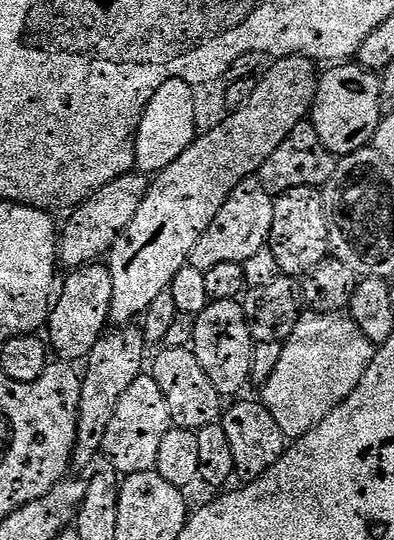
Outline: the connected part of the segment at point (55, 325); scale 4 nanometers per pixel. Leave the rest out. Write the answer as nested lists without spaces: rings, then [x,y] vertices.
[[[93,262],[81,268],[73,269],[51,307],[46,322],[48,342],[53,350],[66,362],[87,359],[94,346],[101,341],[105,326],[110,320],[110,301],[113,298],[113,279],[105,263]]]

